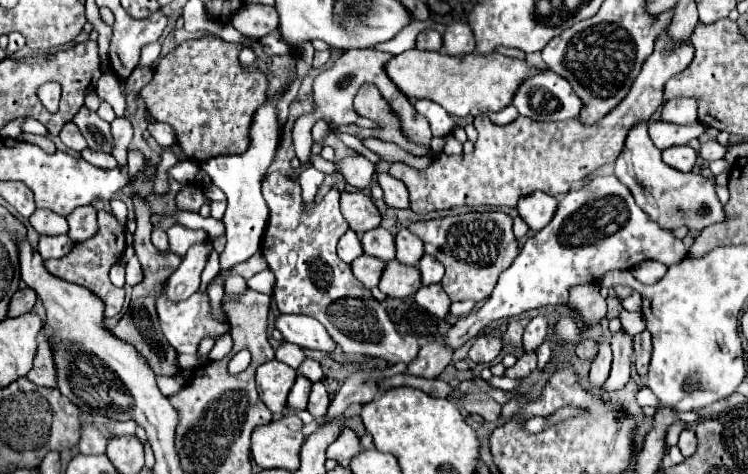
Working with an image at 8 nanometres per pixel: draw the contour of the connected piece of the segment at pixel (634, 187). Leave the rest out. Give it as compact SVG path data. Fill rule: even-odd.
M641 121L631 127L625 139L625 147L615 163L617 179L629 187L637 205L663 229L677 229L687 225L689 231L701 231L713 223L725 221L727 213L715 193L715 185L697 173L681 173L673 167L667 167L661 161L661 151L651 143L647 127L649 121Z

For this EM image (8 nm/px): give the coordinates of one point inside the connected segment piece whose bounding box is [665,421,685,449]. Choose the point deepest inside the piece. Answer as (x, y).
(673, 434)

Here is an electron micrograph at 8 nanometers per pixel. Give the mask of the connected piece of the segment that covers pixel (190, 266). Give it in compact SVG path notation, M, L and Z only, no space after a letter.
M209 239L189 247L179 269L167 281L167 295L171 295L171 299L183 301L199 289L201 273L205 269L205 263L207 263L211 251L213 251L213 245Z

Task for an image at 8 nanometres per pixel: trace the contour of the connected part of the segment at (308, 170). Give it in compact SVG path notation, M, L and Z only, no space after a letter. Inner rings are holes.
M305 167L299 175L299 185L301 185L301 197L305 203L313 203L315 201L315 193L319 189L319 185L323 183L325 175L321 171L317 171L315 167Z

